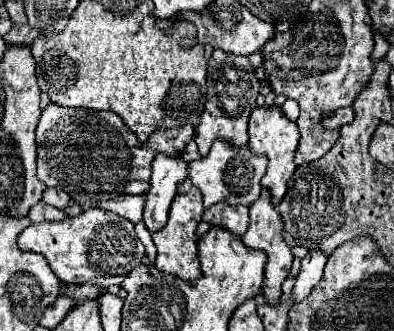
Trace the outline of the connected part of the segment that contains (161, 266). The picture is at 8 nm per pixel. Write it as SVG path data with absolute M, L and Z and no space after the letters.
M187 178L178 186L177 194L174 197L174 201L172 201L172 207L170 207L170 215L168 215L166 227L152 235L154 245L156 245L154 267L158 271L176 275L176 277L180 277L184 281L202 277L202 269L200 269L200 261L198 261L198 249L196 249L196 243L198 243L196 227L202 221L202 213L204 213L202 193Z

